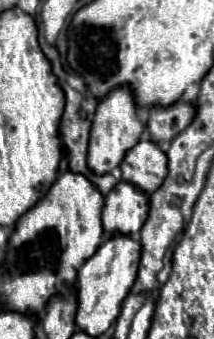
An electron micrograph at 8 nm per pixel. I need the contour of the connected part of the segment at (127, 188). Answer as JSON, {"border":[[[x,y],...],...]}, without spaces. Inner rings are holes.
{"border":[[[119,181],[105,197],[103,229],[105,239],[111,235],[135,235],[143,227],[149,211],[149,199],[131,183]]]}

